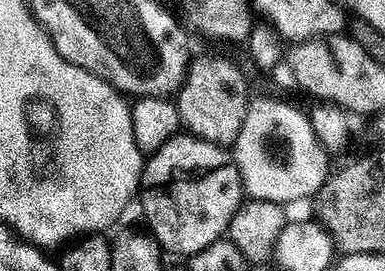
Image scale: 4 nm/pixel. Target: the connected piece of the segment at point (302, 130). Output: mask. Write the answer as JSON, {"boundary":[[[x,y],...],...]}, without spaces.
{"boundary":[[[251,97],[247,101],[240,130],[232,143],[232,165],[238,171],[243,191],[250,198],[283,204],[309,199],[327,180],[326,159],[328,153],[317,139],[306,110],[297,110],[292,103],[281,102],[278,98]]]}

